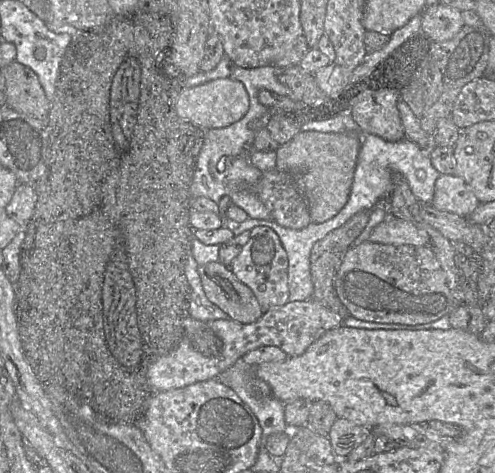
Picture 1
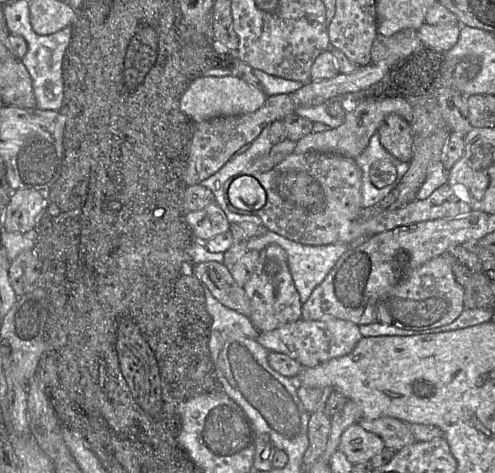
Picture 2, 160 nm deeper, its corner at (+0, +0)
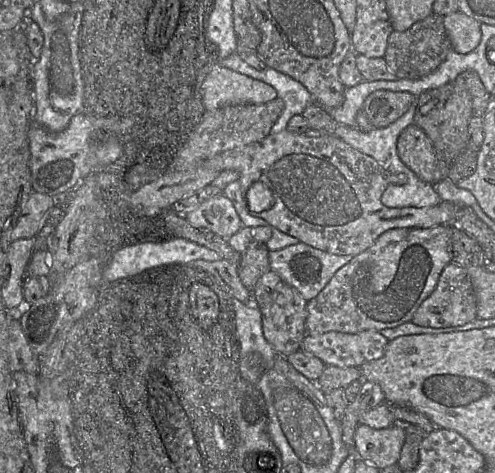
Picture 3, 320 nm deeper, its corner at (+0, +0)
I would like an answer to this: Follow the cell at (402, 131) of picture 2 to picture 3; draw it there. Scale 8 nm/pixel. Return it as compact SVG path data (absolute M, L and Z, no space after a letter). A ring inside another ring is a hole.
M415 123L407 126L397 138L400 160L422 181L435 184L436 155L431 140Z

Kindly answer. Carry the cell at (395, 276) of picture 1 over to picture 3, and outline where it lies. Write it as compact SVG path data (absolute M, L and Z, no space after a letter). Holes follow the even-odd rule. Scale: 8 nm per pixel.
M453 261L442 270L433 292L419 306L411 322L418 326L445 328L464 325L477 318L476 295L469 274Z

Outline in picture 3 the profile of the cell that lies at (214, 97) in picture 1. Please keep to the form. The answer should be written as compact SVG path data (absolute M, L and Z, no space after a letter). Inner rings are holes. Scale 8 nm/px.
M220 65L205 78L202 96L206 110L227 104L263 104L278 97L270 84Z

